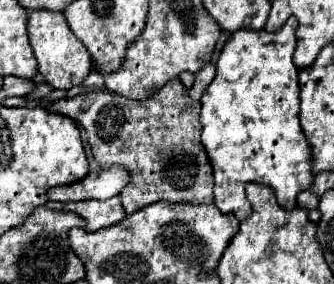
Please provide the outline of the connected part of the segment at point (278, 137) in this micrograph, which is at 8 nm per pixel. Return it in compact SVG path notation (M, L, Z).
M290 17L276 33L252 33L252 29L232 33L216 63L216 77L202 95L202 143L214 169L214 203L224 213L232 211L240 221L244 221L252 211L244 195L246 183L262 183L272 187L278 203L284 209L294 209L296 195L308 189L314 181L312 149L298 121L298 69L292 63L292 53L296 49L296 25L296 17Z

